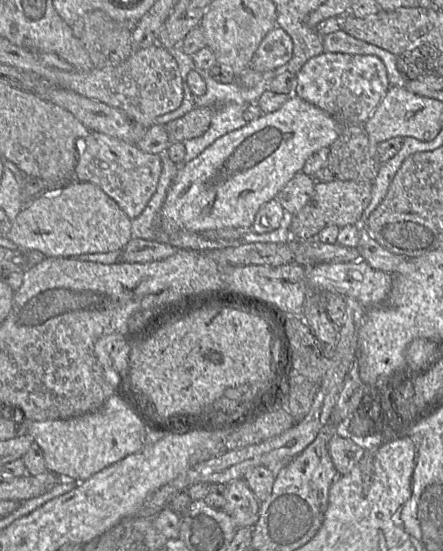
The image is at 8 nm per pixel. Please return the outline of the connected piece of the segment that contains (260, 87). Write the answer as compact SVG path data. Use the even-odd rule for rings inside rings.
M283 66L281 68L274 70L273 72L266 74L265 79L263 79L262 81L260 81L258 84L256 84L254 87L251 88L242 87L236 83L222 84L215 81L205 71L203 70L197 70L197 71L200 72L202 78L204 79L207 86L207 90L203 96L197 98L196 106L214 108L215 115L210 123L209 128L206 130L205 133L203 133L199 137L183 141L186 147L186 155L184 157L184 162L191 161L195 157L197 157L208 146L210 146L213 142L215 142L218 138L222 137L223 135L245 126L247 122L243 118L244 110L252 104L258 104L258 100L262 96L262 94L265 91L269 90L272 80L279 74L285 72L286 66Z

